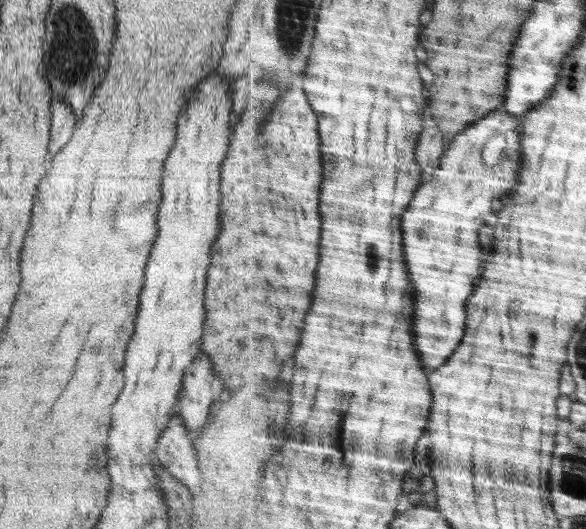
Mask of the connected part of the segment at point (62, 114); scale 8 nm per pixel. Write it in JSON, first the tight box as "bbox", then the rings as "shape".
{"bbox":[48,99,77,155],"shape":[[[61,99],[51,101],[51,130],[48,142],[48,153],[56,155],[72,137],[77,122],[72,108]]]}

